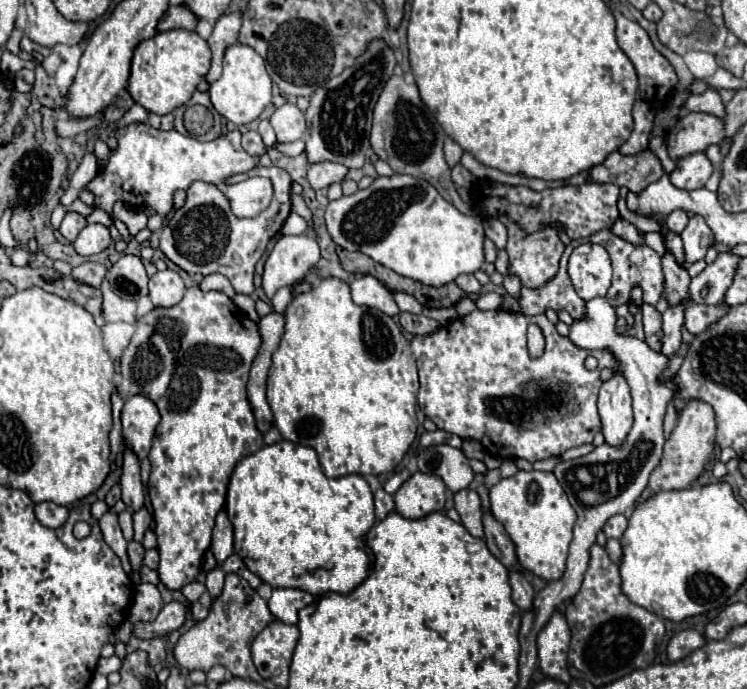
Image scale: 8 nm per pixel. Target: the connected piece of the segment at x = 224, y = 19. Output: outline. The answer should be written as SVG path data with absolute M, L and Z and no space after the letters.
M240 12L222 14L222 16L216 20L214 30L212 30L212 36L208 38L208 46L210 46L210 50L212 50L212 68L210 68L210 72L206 74L206 80L208 80L210 84L212 84L216 78L220 78L220 74L222 74L222 56L224 56L224 50L226 50L230 44L236 44L240 24L242 24L242 14L240 14Z

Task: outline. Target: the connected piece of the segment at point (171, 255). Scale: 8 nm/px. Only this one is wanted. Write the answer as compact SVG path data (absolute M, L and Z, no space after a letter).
M256 166L254 170L246 174L234 176L234 184L242 182L252 176L264 176L274 186L274 198L270 206L260 212L254 218L236 218L230 210L228 198L214 186L206 182L194 182L186 192L186 204L170 216L168 224L162 228L160 234L160 250L166 254L168 260L172 260L176 266L186 270L190 276L194 274L222 274L230 280L234 290L238 294L252 294L254 292L254 266L264 254L268 240L280 232L282 224L286 222L290 214L290 176L286 170L278 166Z

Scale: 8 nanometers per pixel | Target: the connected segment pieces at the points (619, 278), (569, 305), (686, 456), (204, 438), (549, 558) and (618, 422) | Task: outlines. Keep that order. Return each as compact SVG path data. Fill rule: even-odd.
M600 230L592 236L586 238L586 242L598 242L600 246L604 246L610 254L610 260L612 260L612 268L614 268L614 276L612 276L612 286L608 290L608 302L612 306L620 306L628 300L630 296L630 290L634 284L640 284L644 293L644 300L646 304L656 304L662 296L662 270L660 270L660 256L648 248L648 246L634 246L618 236L614 236L610 230ZM638 252L640 254L640 262L634 262L632 260L632 254Z
M566 252L562 256L560 270L558 270L556 278L552 278L552 282L548 282L548 286L542 286L540 290L522 288L520 306L522 306L522 312L530 314L530 316L544 314L548 308L552 308L556 312L566 310L574 320L584 318L586 314L585 301L578 296L572 286L572 280L568 278Z
M698 400L688 402L688 406L678 416L678 424L676 424L672 436L664 444L662 460L656 466L656 470L652 472L650 482L648 482L646 490L642 492L640 500L650 498L652 494L658 494L662 490L690 488L692 482L704 472L704 466L706 466L710 454L714 452L714 436L716 436L716 424L714 424L712 408Z
M198 286L194 288L188 288L182 302L178 302L176 306L170 306L170 308L154 308L152 312L148 312L144 318L140 318L136 322L136 332L130 340L130 344L126 346L122 358L120 358L120 374L122 374L122 380L120 384L116 384L116 392L122 396L122 398L128 398L128 396L146 396L150 398L158 410L160 410L160 424L156 426L156 434L154 434L154 440L152 440L152 450L150 450L150 464L152 464L152 472L150 472L150 480L148 480L148 496L150 496L150 502L152 502L152 510L154 510L154 532L156 532L156 540L158 540L158 554L160 554L160 568L158 568L158 576L162 580L162 584L168 588L168 590L182 590L186 584L190 582L196 582L196 578L200 576L200 566L202 566L202 560L204 560L204 554L206 550L210 548L210 542L212 542L212 528L216 524L216 516L224 510L224 504L226 504L226 488L228 488L228 474L232 472L232 466L236 466L236 462L240 458L244 458L244 454L254 454L256 450L260 450L260 446L264 446L264 440L262 440L262 434L260 430L256 428L256 420L254 420L254 414L252 414L252 408L250 408L250 402L248 402L248 396L246 396L246 382L248 382L248 372L250 372L250 366L252 366L252 360L256 356L260 348L260 334L258 334L258 326L256 322L252 322L226 294L222 292L202 292Z
M520 470L516 476L500 480L490 490L490 510L512 538L518 562L524 570L546 582L558 580L564 574L576 512L552 472Z
M618 364L612 370L614 376L600 388L598 412L602 418L602 432L606 442L618 446L632 428L632 396L624 372L618 368Z

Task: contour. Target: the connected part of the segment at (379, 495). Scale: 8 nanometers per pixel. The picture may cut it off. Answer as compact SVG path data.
M382 488L374 494L374 504L376 504L376 518L384 520L392 510L394 510L394 500L390 494L386 494Z

